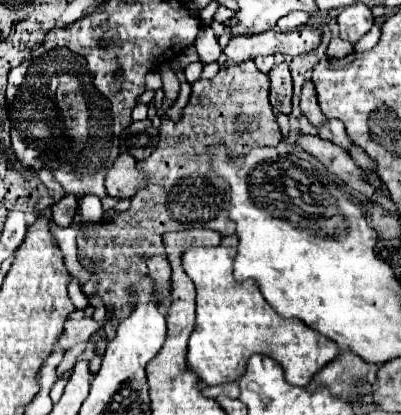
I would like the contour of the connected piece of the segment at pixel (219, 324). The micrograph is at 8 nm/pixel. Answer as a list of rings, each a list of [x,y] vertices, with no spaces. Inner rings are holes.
[[[224,246],[188,248],[182,256],[184,270],[196,286],[196,328],[189,338],[187,352],[190,368],[208,386],[220,386],[244,376],[252,354],[266,354],[284,368],[288,384],[308,386],[314,374],[340,354],[340,348],[300,320],[276,316],[254,280],[234,280],[235,256],[236,248]]]

